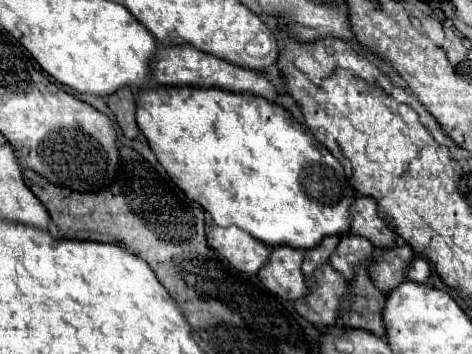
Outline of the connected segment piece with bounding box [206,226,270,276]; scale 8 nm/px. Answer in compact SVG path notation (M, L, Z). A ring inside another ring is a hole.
M212 226L206 240L236 270L252 274L252 276L256 276L258 270L270 258L270 248L266 248L256 238L252 238L248 232L234 226L232 228Z

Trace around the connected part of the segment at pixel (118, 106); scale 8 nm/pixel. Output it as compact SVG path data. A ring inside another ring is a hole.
M122 90L122 94L114 94L114 98L106 100L108 108L114 112L122 132L126 138L138 138L140 130L136 124L136 98L132 90Z

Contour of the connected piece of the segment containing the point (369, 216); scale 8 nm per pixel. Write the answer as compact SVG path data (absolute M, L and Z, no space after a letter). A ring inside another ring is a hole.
M358 196L354 210L358 210L358 218L354 218L354 226L350 226L352 234L368 238L376 248L392 248L398 244L394 230L378 216L374 198Z

